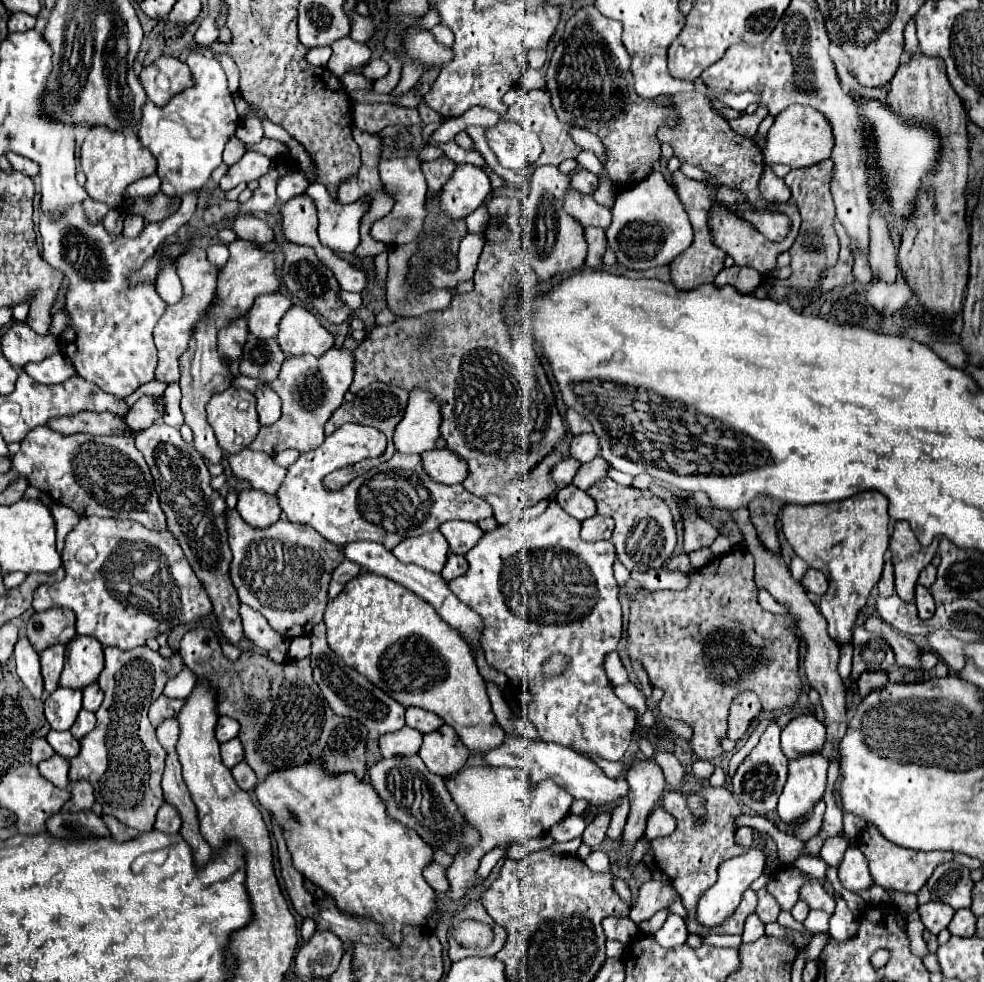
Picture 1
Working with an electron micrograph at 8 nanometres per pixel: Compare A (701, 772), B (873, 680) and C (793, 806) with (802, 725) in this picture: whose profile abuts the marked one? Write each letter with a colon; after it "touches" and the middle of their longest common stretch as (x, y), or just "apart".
A: apart
B: apart
C: touches (804, 754)

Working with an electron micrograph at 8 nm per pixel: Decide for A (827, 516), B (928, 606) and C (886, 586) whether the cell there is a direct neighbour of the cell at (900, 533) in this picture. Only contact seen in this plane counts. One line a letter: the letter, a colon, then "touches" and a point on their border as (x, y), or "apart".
A: touches (890, 537)
B: touches (914, 592)
C: touches (893, 572)

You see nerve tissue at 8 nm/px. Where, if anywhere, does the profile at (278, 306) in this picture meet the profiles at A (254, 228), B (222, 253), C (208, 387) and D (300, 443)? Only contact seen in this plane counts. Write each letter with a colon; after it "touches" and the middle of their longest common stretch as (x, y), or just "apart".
A: apart
B: apart
C: touches (257, 297)
D: apart

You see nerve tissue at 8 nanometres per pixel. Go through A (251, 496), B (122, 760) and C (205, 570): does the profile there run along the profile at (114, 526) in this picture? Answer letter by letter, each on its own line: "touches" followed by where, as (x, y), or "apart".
A: apart
B: touches (123, 649)
C: touches (192, 569)

